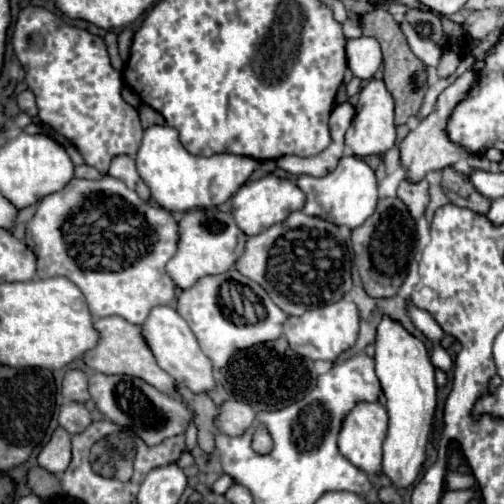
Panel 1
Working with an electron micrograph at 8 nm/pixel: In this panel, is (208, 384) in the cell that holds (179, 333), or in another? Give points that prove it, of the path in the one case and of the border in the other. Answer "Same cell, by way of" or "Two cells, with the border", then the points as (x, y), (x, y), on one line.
Same cell, by way of (181, 364)

